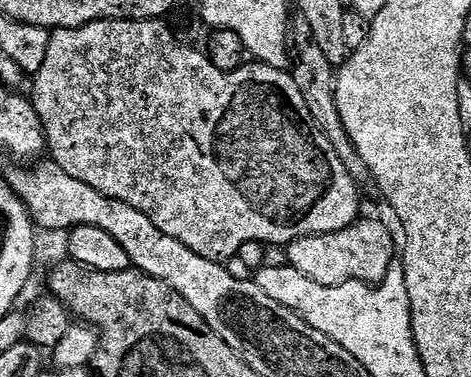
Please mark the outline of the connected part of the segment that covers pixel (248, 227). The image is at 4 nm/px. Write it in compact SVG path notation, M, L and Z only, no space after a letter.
M99 18L97 22L79 26L76 30L51 31L46 61L31 79L30 91L32 103L42 120L46 150L51 161L60 166L62 172L74 176L74 180L82 180L82 184L90 184L90 188L102 192L102 196L110 196L114 200L122 200L122 204L130 204L130 208L138 208L138 212L150 216L150 220L154 220L155 226L166 232L166 236L174 236L174 240L186 244L190 252L198 252L198 256L218 263L228 260L224 258L235 259L242 244L251 241L287 248L300 238L338 232L358 221L362 214L360 194L356 191L359 190L358 183L352 179L350 172L346 172L342 160L338 160L334 144L330 144L322 128L314 124L314 116L310 116L310 108L306 108L306 100L302 100L302 92L298 92L298 84L294 84L291 73L263 64L245 64L234 72L222 72L210 64L203 49L183 46L166 23L159 18Z

